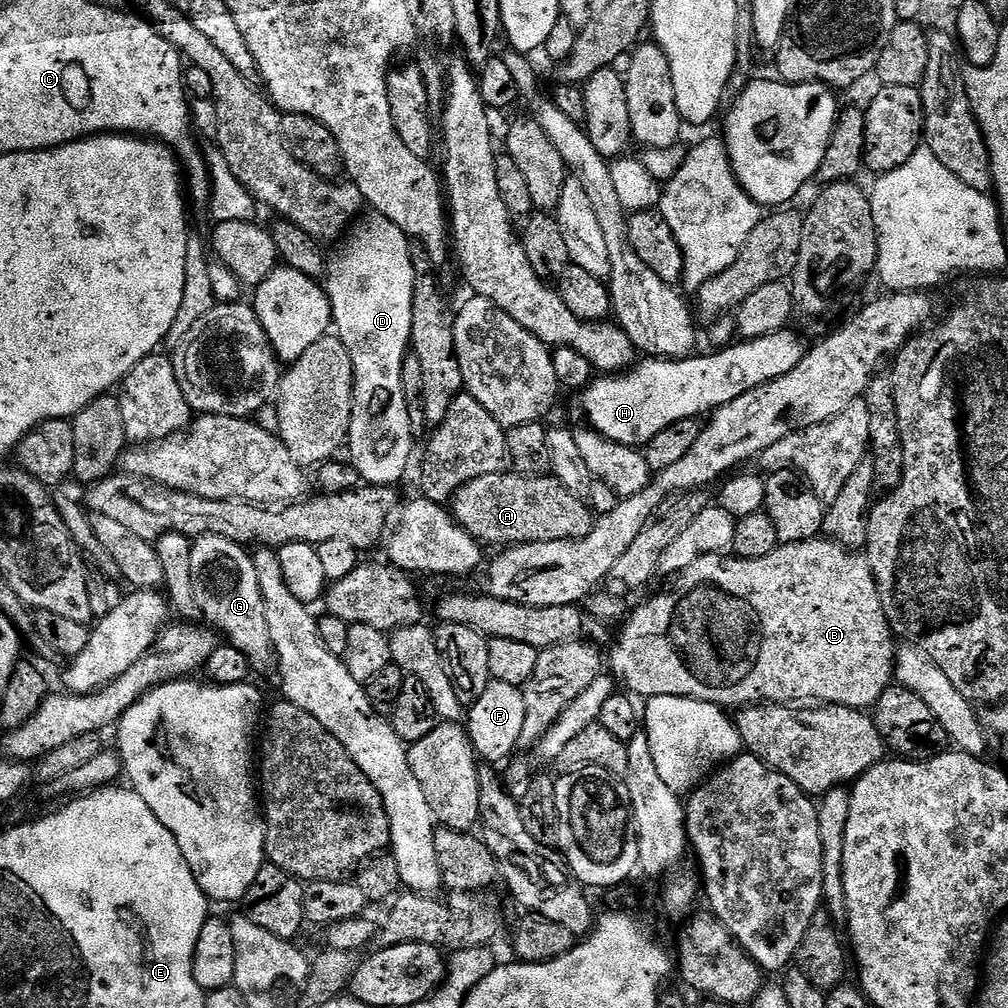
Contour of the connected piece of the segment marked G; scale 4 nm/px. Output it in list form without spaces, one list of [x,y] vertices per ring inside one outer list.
[[[198,536],[192,540],[190,554],[190,578],[194,584],[194,598],[198,598],[198,606],[202,610],[204,620],[217,633],[224,632],[223,639],[233,644],[252,663],[253,669],[260,670],[274,660],[274,649],[270,638],[270,626],[266,622],[266,606],[262,598],[262,586],[258,584],[258,570],[254,570],[253,553],[243,544],[235,544],[221,536]]]

